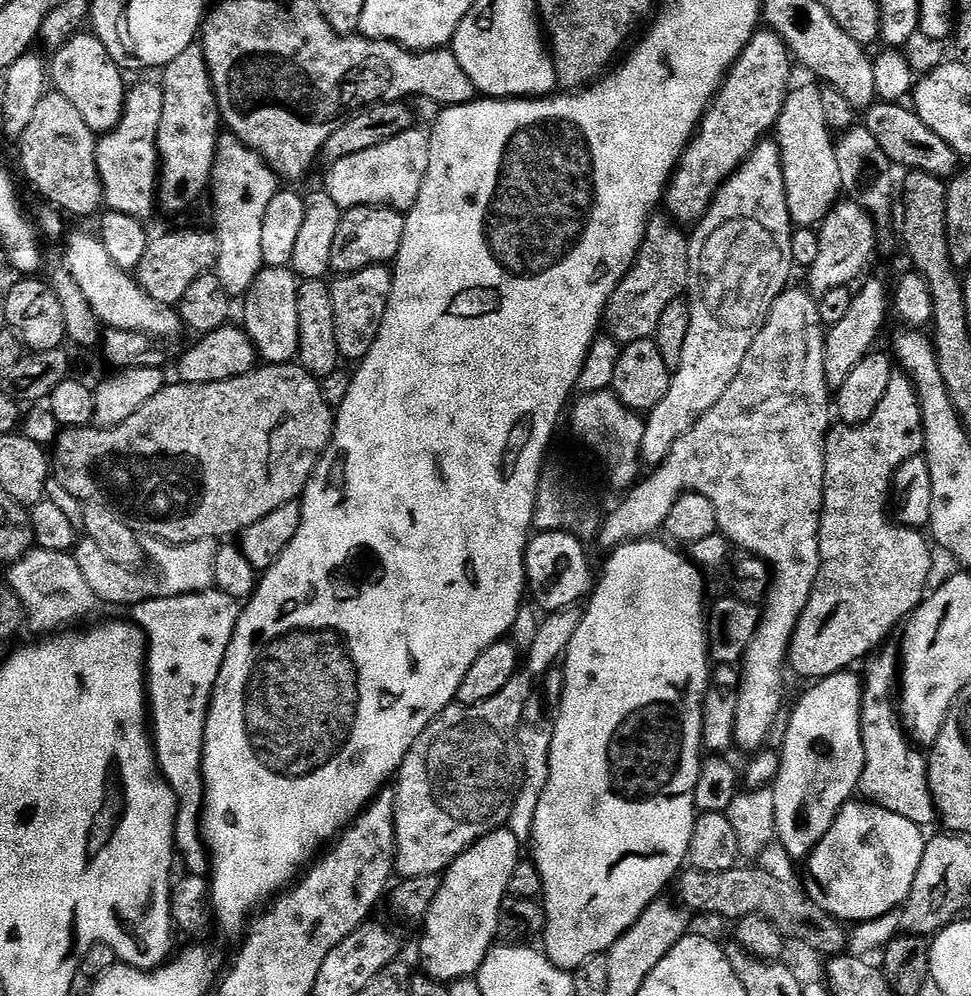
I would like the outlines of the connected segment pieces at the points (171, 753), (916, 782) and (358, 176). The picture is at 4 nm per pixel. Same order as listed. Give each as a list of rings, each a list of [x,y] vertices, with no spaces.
[[[209,590],[186,593],[184,596],[142,600],[131,609],[130,620],[144,631],[148,642],[146,683],[150,709],[150,731],[156,749],[156,765],[176,795],[176,850],[184,855],[183,871],[189,876],[208,876],[210,853],[204,843],[202,817],[204,815],[204,731],[208,721],[208,707],[218,682],[226,650],[234,638],[236,623],[242,611],[241,605],[225,592]]]
[[[883,652],[873,655],[867,661],[868,669],[862,672],[864,697],[860,729],[864,742],[864,769],[859,791],[865,792],[868,795],[865,797],[879,808],[902,814],[906,822],[927,826],[938,820],[936,804],[932,801],[928,785],[928,756],[913,745],[894,703],[894,689],[898,684],[897,653],[895,656],[892,652]]]
[[[414,126],[378,146],[370,146],[370,150],[362,150],[362,154],[350,154],[338,163],[331,165],[326,190],[334,202],[338,202],[341,210],[357,208],[359,204],[382,204],[386,208],[407,210],[414,206],[418,198],[418,190],[422,190],[422,182],[426,178],[426,166],[430,166],[430,136],[427,131],[419,132]]]

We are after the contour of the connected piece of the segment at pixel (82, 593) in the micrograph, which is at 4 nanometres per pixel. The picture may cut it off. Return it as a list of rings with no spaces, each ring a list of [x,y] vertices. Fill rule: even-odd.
[[[33,547],[18,563],[11,565],[7,572],[7,587],[18,594],[18,598],[22,598],[22,606],[28,615],[27,631],[37,632],[37,637],[47,638],[71,629],[98,607],[94,590],[86,582],[72,552],[55,552]]]

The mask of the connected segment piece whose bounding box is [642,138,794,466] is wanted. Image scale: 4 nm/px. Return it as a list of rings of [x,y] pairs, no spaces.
[[[765,138],[746,157],[739,170],[720,187],[720,193],[712,199],[712,204],[708,207],[708,213],[691,229],[688,241],[690,274],[688,275],[687,291],[690,293],[688,305],[690,306],[690,318],[692,321],[690,322],[690,331],[686,333],[686,347],[682,350],[682,366],[674,369],[672,381],[670,382],[670,390],[666,390],[666,398],[662,398],[662,402],[658,402],[658,406],[654,406],[646,416],[646,431],[644,434],[644,447],[642,449],[642,460],[645,465],[652,464],[651,466],[658,466],[662,463],[670,454],[674,442],[678,442],[678,438],[682,438],[687,434],[716,405],[718,398],[722,398],[722,394],[726,394],[730,382],[734,382],[734,378],[742,370],[742,362],[746,358],[746,353],[749,352],[750,346],[754,346],[754,338],[758,338],[760,328],[767,322],[770,310],[776,304],[776,299],[782,295],[785,288],[789,287],[791,280],[788,279],[791,278],[792,272],[794,273],[792,262],[793,231],[794,223],[788,212],[786,182],[783,178],[783,158],[780,153],[780,147],[775,139]]]

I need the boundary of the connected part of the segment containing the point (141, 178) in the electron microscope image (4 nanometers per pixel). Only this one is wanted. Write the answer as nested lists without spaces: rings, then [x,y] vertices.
[[[159,83],[156,84],[136,84],[127,89],[124,97],[124,113],[122,118],[118,122],[118,126],[114,130],[103,133],[99,137],[96,145],[96,161],[98,162],[98,174],[100,175],[100,181],[104,187],[104,204],[113,212],[121,212],[122,214],[130,214],[134,218],[138,218],[142,221],[149,219],[148,215],[152,211],[157,211],[158,208],[158,177],[160,174],[160,151],[156,148],[158,142],[158,126],[162,122],[162,106],[164,105],[164,89]]]

